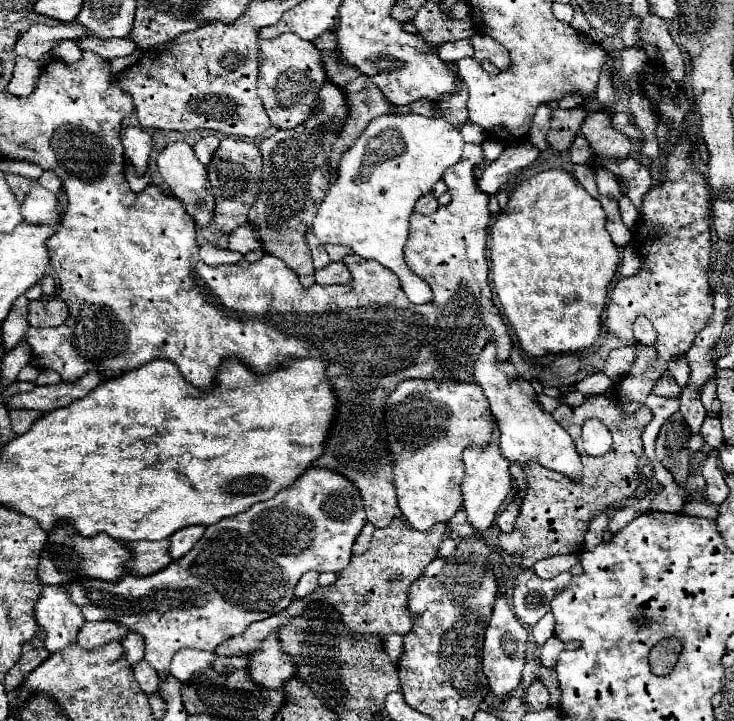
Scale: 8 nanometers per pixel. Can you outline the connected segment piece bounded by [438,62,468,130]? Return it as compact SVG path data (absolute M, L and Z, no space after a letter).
M448 62L446 64L454 74L456 74L456 86L458 86L458 92L452 92L448 96L444 96L438 106L444 114L444 118L454 126L454 128L462 128L466 122L468 122L468 110L466 110L466 102L468 102L468 90L466 90L466 84L464 80L460 78L458 74L458 68L454 62Z

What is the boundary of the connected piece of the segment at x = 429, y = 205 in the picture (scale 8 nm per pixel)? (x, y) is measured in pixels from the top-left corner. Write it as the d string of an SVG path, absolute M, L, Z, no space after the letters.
M424 194L424 196L416 202L416 208L414 208L414 212L424 214L424 216L434 214L436 210L438 210L438 200L436 200L432 194Z

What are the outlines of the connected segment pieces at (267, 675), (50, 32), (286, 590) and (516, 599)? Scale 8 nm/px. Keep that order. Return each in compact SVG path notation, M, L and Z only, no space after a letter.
M268 636L258 652L250 654L250 674L266 688L278 688L284 680L294 676L294 664L278 646L278 636Z
M70 22L66 26L42 26L42 24L34 24L30 26L28 32L20 34L20 40L16 40L14 44L14 52L18 56L26 56L32 60L38 60L42 54L50 52L58 42L62 40L78 40L86 34L88 30L82 28L76 22Z
M308 468L296 484L280 490L274 498L252 504L246 512L206 526L204 536L180 560L152 576L122 576L116 584L82 580L66 584L72 600L82 608L86 620L110 620L140 632L146 640L146 660L156 668L160 680L168 674L172 656L182 648L214 652L224 640L242 634L252 622L282 612L294 600L294 586L304 572L340 572L348 566L356 536L366 524L362 496L346 478L332 470Z
M522 570L516 576L514 594L512 594L512 608L520 624L534 626L544 614L548 614L550 602L568 588L572 574L564 572L556 578L542 580L536 576L534 570Z

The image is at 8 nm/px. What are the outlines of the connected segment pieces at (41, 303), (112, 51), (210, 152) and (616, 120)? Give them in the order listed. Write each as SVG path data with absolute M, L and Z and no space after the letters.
M48 296L42 300L34 300L28 304L28 322L38 328L52 328L64 324L68 318L68 308L60 296Z
M88 36L88 38L82 38L80 40L80 48L86 52L96 52L108 60L112 58L118 58L118 56L130 56L138 50L136 42L126 36L126 38L112 38L112 40L100 40L100 38L94 38L94 36Z
M216 136L200 138L200 140L194 144L194 152L196 152L198 160L200 160L202 164L206 164L206 166L208 166L208 162L212 160L212 156L214 156L214 152L216 152L218 144L220 144L220 140L218 140Z
M616 114L616 116L612 116L612 128L616 128L616 130L620 130L620 132L624 132L624 134L628 134L628 136L632 136L632 138L640 138L640 134L638 134L638 130L636 130L636 126L630 122L630 118L628 118L628 114Z

